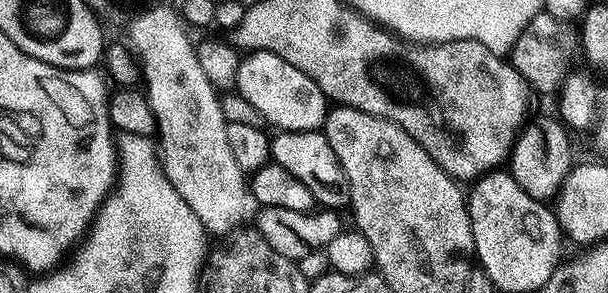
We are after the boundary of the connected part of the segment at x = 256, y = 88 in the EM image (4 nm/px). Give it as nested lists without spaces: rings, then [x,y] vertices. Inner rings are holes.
[[[255,50],[244,55],[239,61],[235,88],[238,95],[244,96],[252,106],[261,110],[268,125],[276,124],[276,129],[285,132],[314,132],[322,129],[323,123],[327,121],[329,101],[317,82],[272,52]]]

